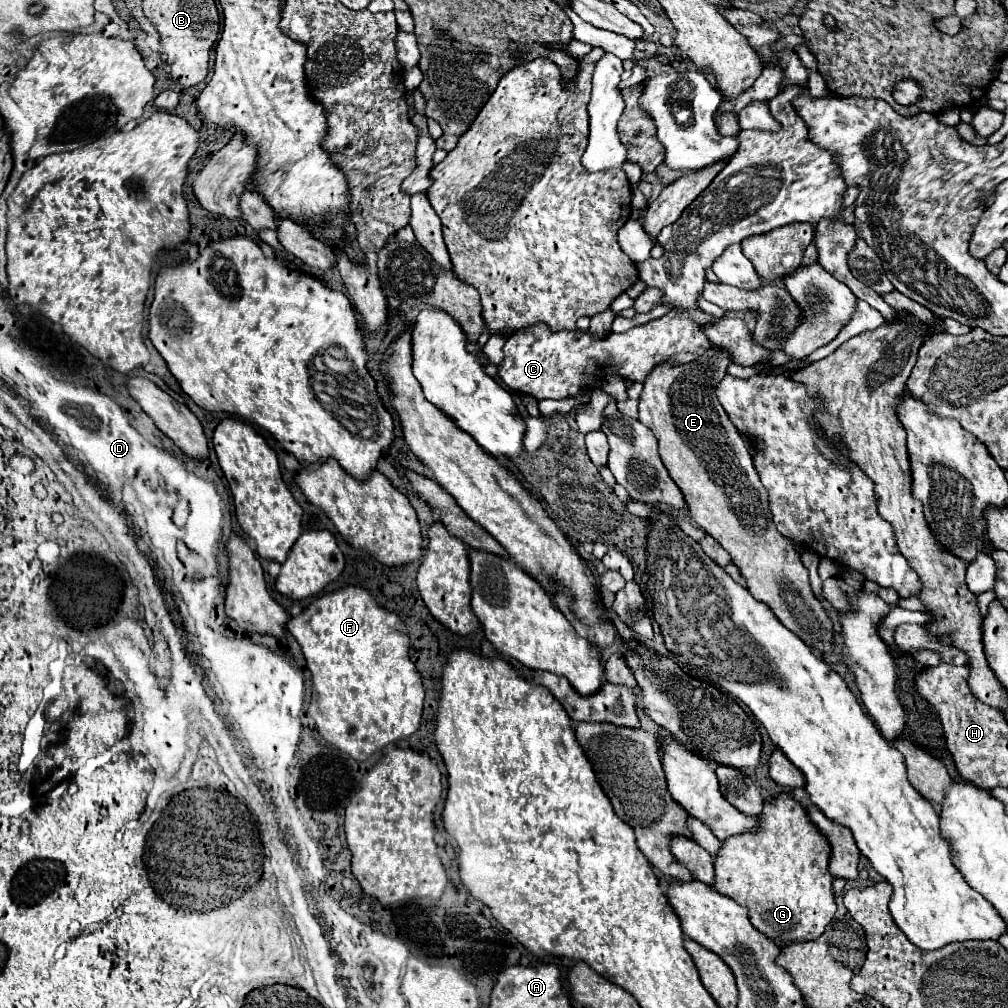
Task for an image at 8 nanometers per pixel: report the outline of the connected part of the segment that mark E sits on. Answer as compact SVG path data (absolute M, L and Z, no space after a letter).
M712 348L704 354L704 358L696 360L694 364L684 366L658 366L644 382L644 390L640 394L640 414L638 420L648 426L654 436L658 438L658 450L664 466L668 468L672 480L682 490L690 516L696 520L696 524L710 534L730 556L734 566L738 566L742 578L746 580L748 592L770 606L774 616L792 630L800 640L804 640L816 654L826 652L832 648L832 622L826 616L826 610L812 594L810 582L808 582L808 570L800 562L800 556L794 548L794 542L786 536L782 536L774 522L772 512L768 506L768 492L764 490L760 476L756 474L752 456L748 452L746 442L740 438L738 428L728 418L726 410L718 402L714 394L714 384L720 382L726 376L726 368L732 364L730 356L718 348Z

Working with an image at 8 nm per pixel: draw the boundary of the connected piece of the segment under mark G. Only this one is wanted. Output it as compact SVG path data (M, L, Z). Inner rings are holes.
M780 794L772 802L766 802L760 814L760 830L756 834L738 834L722 844L720 852L714 856L714 890L740 906L746 906L752 926L778 944L816 940L836 914L828 858L828 840L812 826L806 810L790 794Z

